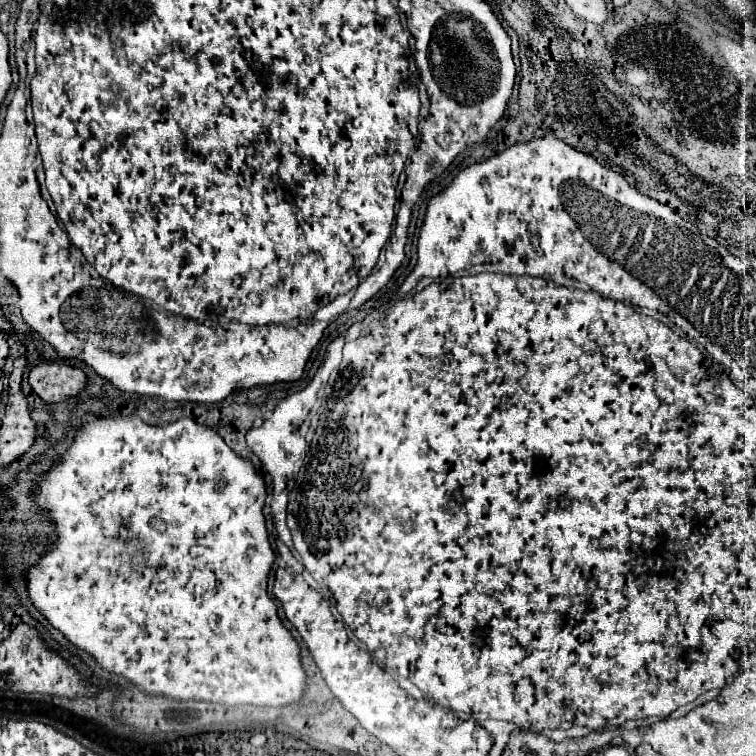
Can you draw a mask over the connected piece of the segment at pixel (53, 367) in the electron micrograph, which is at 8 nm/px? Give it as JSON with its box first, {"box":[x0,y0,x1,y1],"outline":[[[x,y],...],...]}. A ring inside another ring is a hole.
{"box":[29,361,85,403],"outline":[[[45,361],[29,369],[31,389],[47,403],[59,403],[65,397],[77,397],[85,383],[85,373],[79,367],[67,363]]]}

